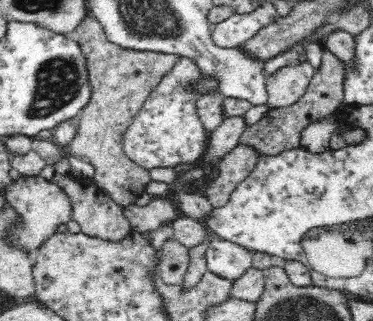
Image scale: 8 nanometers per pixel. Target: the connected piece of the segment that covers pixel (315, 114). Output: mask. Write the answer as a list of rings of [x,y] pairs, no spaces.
[[[328,49],[324,50],[321,67],[315,70],[306,92],[298,99],[298,102],[284,108],[269,109],[264,114],[264,118],[245,128],[240,137],[240,145],[252,147],[260,155],[268,156],[280,154],[280,151],[283,150],[300,147],[302,132],[309,124],[335,115],[335,111],[344,97],[344,75],[344,63]]]

